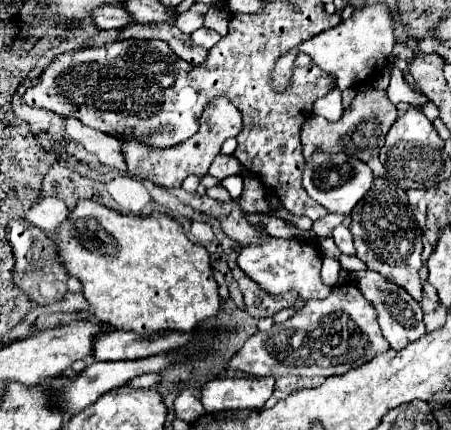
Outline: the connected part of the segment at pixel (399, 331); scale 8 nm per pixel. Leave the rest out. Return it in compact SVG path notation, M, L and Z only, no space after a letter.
M356 271L350 275L354 285L362 291L362 295L366 295L366 299L374 305L376 313L378 313L378 323L382 327L382 333L386 337L386 341L392 345L392 349L404 349L406 345L418 341L426 329L424 329L424 323L422 323L422 309L420 309L420 303L416 299L412 299L412 295L396 285L394 281L388 281L386 277L382 277L380 273L376 271Z

